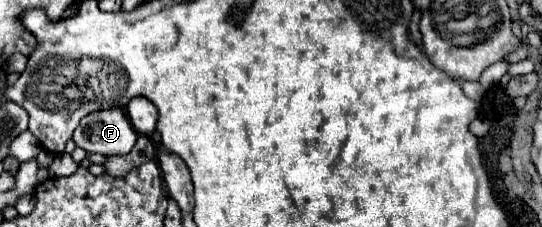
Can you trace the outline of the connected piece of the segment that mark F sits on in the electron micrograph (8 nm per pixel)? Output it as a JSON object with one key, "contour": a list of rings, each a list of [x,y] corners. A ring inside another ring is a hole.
{"contour":[[[121,108],[93,112],[85,116],[73,132],[73,140],[79,148],[87,154],[99,152],[103,156],[129,154],[137,136]]]}

